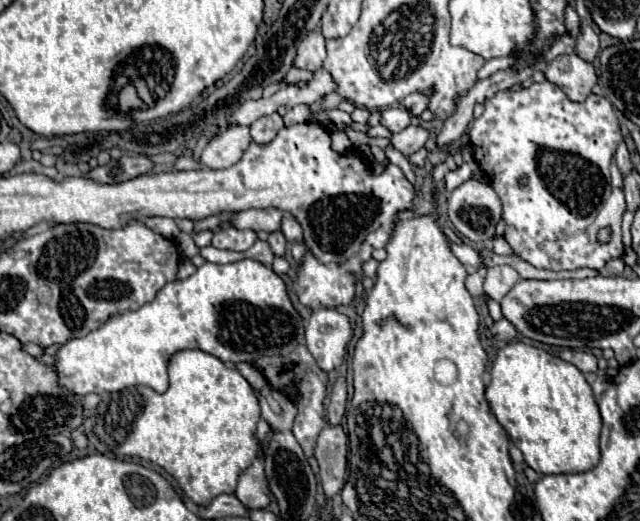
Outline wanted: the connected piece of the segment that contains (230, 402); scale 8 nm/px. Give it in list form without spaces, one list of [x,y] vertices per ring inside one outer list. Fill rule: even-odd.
[[[200,349],[174,353],[168,361],[168,375],[170,387],[166,393],[156,393],[154,389],[140,385],[104,395],[96,411],[86,415],[82,427],[90,445],[94,445],[102,455],[124,455],[152,461],[164,467],[196,505],[208,505],[222,493],[234,493],[240,471],[244,471],[258,453],[258,397],[234,367],[226,367],[220,359]]]

